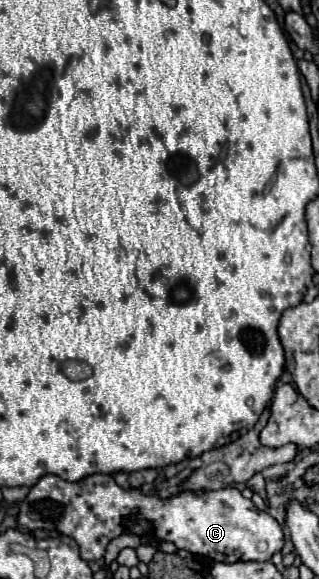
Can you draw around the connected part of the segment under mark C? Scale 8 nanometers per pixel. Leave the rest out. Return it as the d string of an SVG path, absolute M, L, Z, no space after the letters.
M44 475L38 487L32 487L22 501L18 525L34 529L60 529L60 533L72 537L80 547L84 561L96 561L104 557L110 539L124 533L120 529L120 517L148 517L152 521L152 535L160 541L172 541L178 549L186 549L196 555L204 555L212 561L270 561L274 553L284 547L282 525L260 511L250 499L244 499L238 489L226 487L218 491L180 493L176 497L146 497L134 489L122 489L108 475L90 475L80 483L68 483L56 475Z

